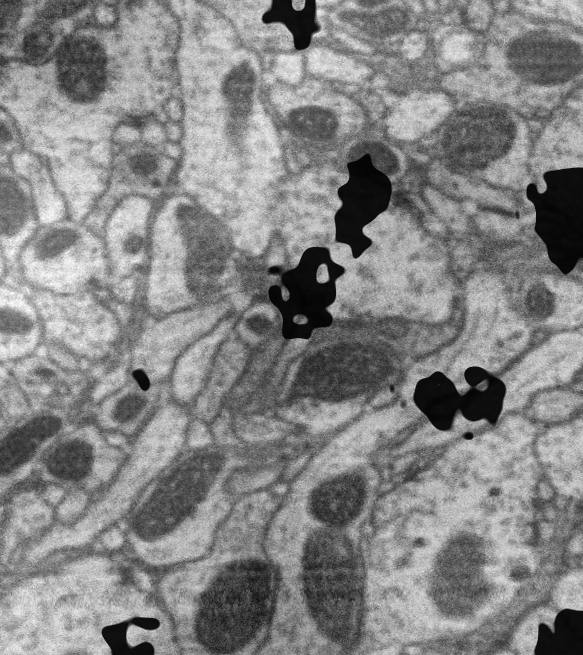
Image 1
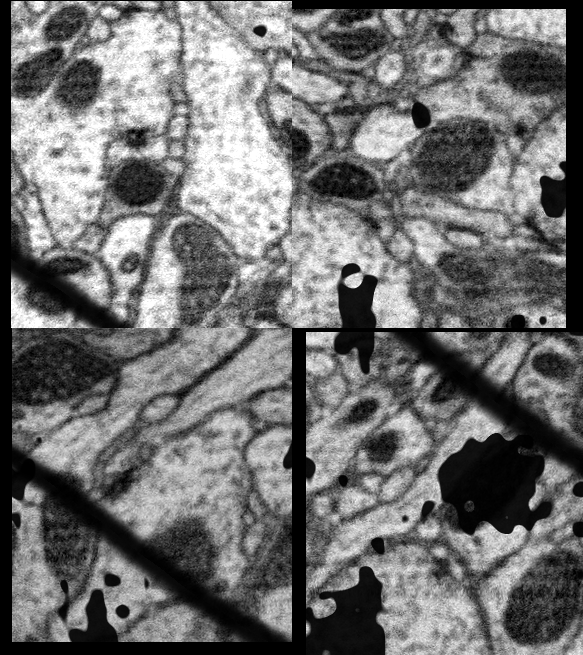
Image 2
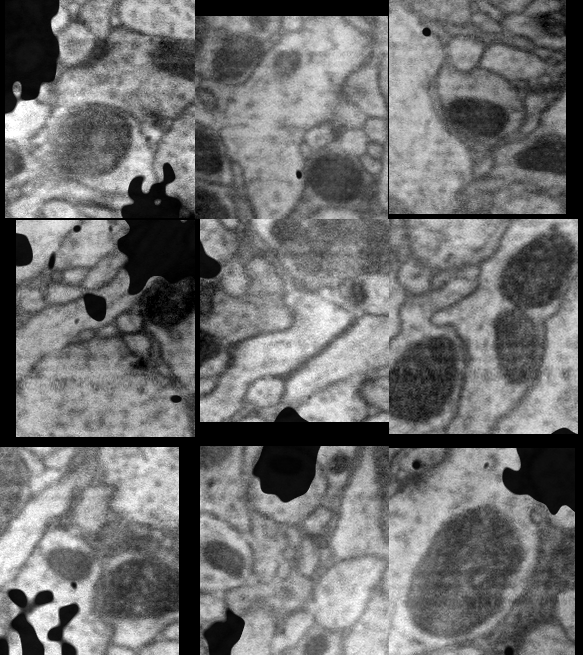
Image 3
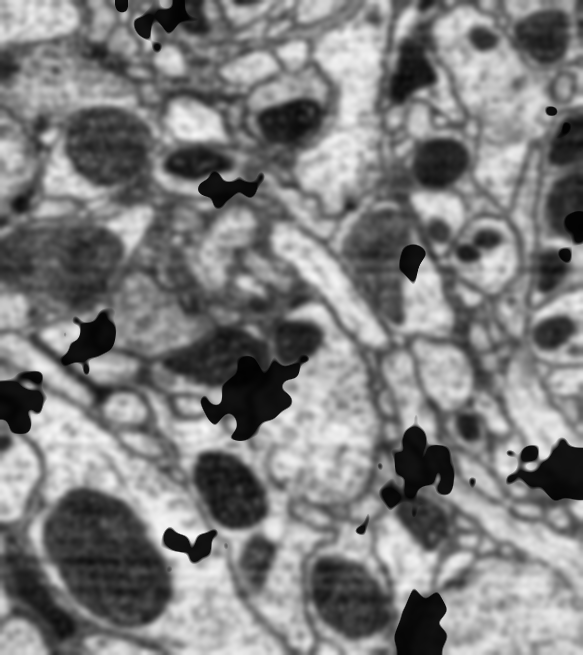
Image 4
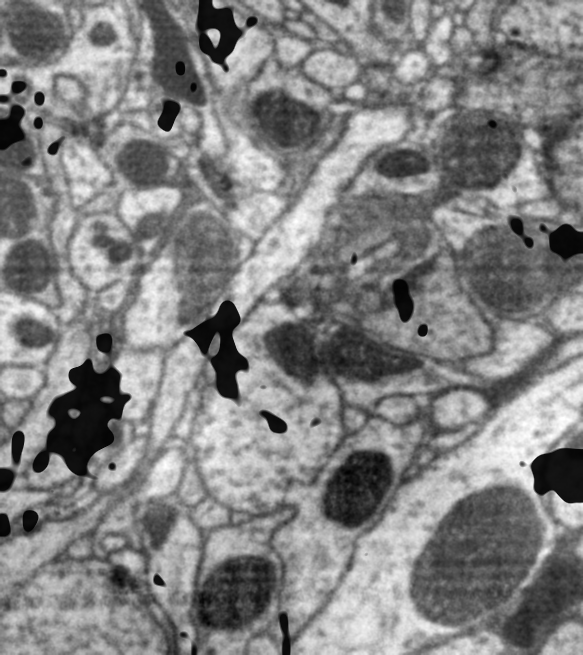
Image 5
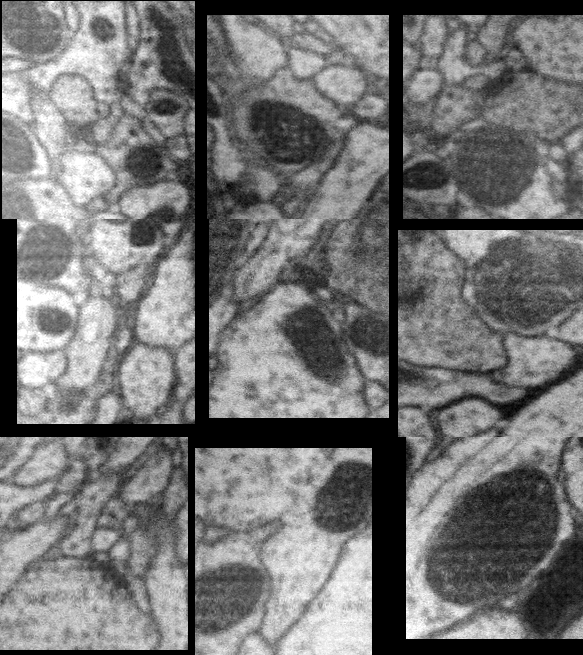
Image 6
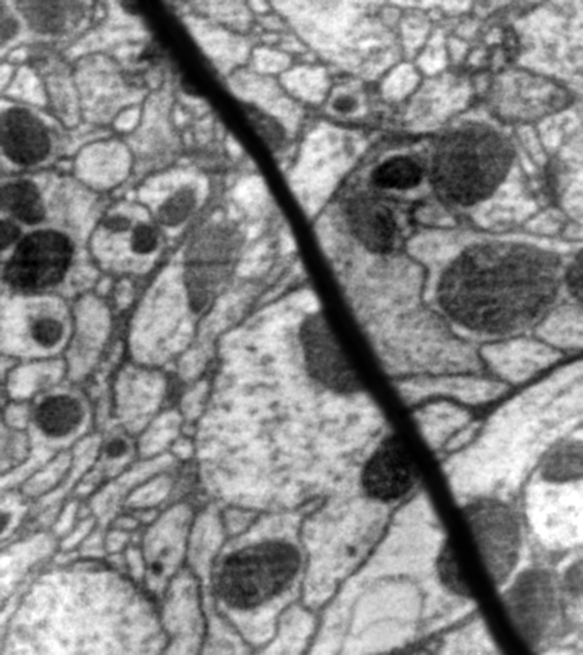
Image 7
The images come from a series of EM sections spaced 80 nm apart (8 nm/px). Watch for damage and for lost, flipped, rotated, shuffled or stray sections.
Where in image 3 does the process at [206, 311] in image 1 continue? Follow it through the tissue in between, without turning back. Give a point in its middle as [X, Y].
[342, 594]

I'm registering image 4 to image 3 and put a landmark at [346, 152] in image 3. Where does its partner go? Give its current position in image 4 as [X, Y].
[429, 136]

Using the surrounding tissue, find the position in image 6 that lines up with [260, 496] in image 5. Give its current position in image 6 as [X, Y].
[243, 507]

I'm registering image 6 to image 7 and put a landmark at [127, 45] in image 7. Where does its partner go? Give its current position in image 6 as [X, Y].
[97, 65]

